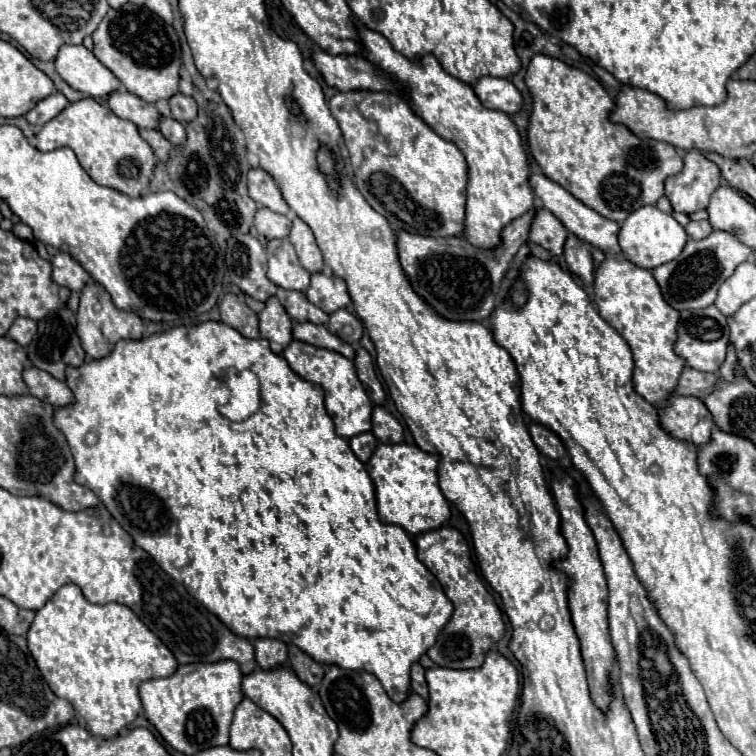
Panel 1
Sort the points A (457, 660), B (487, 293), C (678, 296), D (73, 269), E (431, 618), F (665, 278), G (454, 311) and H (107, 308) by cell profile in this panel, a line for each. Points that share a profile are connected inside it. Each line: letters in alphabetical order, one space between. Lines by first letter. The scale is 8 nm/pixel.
A
B G
C F
D
E
H

